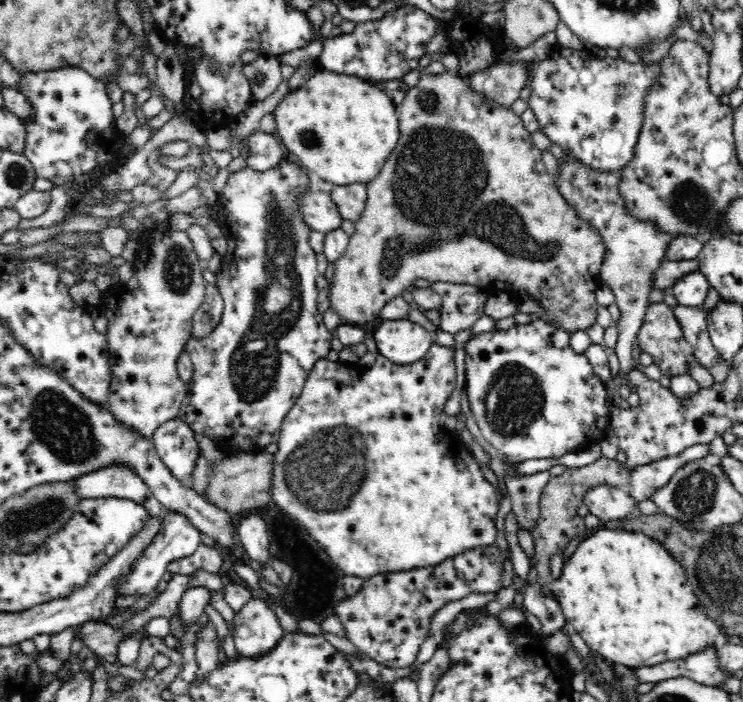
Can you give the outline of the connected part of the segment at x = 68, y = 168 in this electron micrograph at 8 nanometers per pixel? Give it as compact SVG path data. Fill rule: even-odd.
M70 65L61 67L58 70L42 70L42 72L26 72L22 74L22 86L20 86L20 92L26 95L26 98L30 101L30 103L32 103L32 107L35 109L35 116L31 117L33 118L33 122L31 124L26 124L26 150L24 150L24 156L28 157L28 160L32 162L32 165L34 165L34 169L36 169L36 176L38 178L48 178L53 182L53 184L60 184L74 178L75 182L80 187L77 187L77 191L73 195L72 200L80 200L86 202L87 204L91 204L91 200L87 200L87 198L85 198L85 194L99 184L98 178L102 175L102 172L106 168L114 169L121 166L128 160L127 156L125 156L125 148L127 147L127 144L125 144L124 138L118 135L116 127L114 126L116 119L112 117L111 108L113 103L106 95L106 84L97 80L96 77L91 74L88 74L88 71L82 70L80 67ZM94 166L96 167L95 174L90 173Z

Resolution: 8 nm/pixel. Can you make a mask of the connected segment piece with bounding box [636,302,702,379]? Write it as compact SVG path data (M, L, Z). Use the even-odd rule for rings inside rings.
M650 303L645 310L644 322L638 332L636 345L642 353L652 357L654 366L658 366L662 377L672 379L676 376L689 374L692 366L702 366L695 356L693 347L685 340L680 325L672 315L670 305Z

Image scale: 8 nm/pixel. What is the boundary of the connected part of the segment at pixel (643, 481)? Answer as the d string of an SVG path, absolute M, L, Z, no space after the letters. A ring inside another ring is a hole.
M697 444L686 448L678 456L662 458L644 466L636 466L631 470L631 479L628 484L628 491L638 502L646 502L656 494L656 490L664 488L670 478L674 476L686 462L696 460L698 456L705 452L707 444L702 444L701 449Z

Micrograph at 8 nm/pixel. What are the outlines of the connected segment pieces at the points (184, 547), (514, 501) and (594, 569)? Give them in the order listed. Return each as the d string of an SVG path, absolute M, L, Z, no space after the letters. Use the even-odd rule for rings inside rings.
M164 509L161 515L161 523L158 532L152 542L144 548L137 563L133 566L133 571L129 574L124 586L116 588L118 596L133 597L135 594L150 594L166 572L166 566L172 560L192 556L200 544L202 544L202 532L186 517L186 514L174 509Z
M549 470L524 478L511 478L506 474L511 510L516 513L520 528L527 528L531 532L531 528L536 524L535 520L539 515L539 496L551 477Z
M602 526L589 532L583 540L584 542L578 545L578 550L572 554L572 558L564 564L562 578L551 583L551 590L554 592L554 596L558 598L558 602L560 602L562 610L564 610L564 614L566 614L566 618L574 624L576 632L584 638L584 642L590 649L601 654L604 659L638 670L638 668L658 666L664 662L672 662L672 660L684 660L684 658L688 658L692 654L698 654L698 652L704 652L708 648L717 649L727 641L722 634L721 628L712 619L707 618L707 614L700 604L696 604L698 600L696 600L696 596L694 596L694 592L692 592L686 576L684 576L682 566L678 564L675 558L672 558L672 555L658 541L655 541L644 533L626 531L616 526Z

